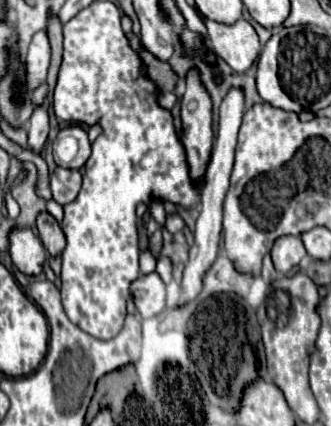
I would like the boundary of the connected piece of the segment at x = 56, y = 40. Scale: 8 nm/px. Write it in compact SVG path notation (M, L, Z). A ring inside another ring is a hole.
M50 17L48 23L48 35L50 35L50 45L52 45L52 61L50 61L50 69L48 69L48 95L52 95L54 87L56 87L56 75L62 63L62 27L60 21L56 17Z

